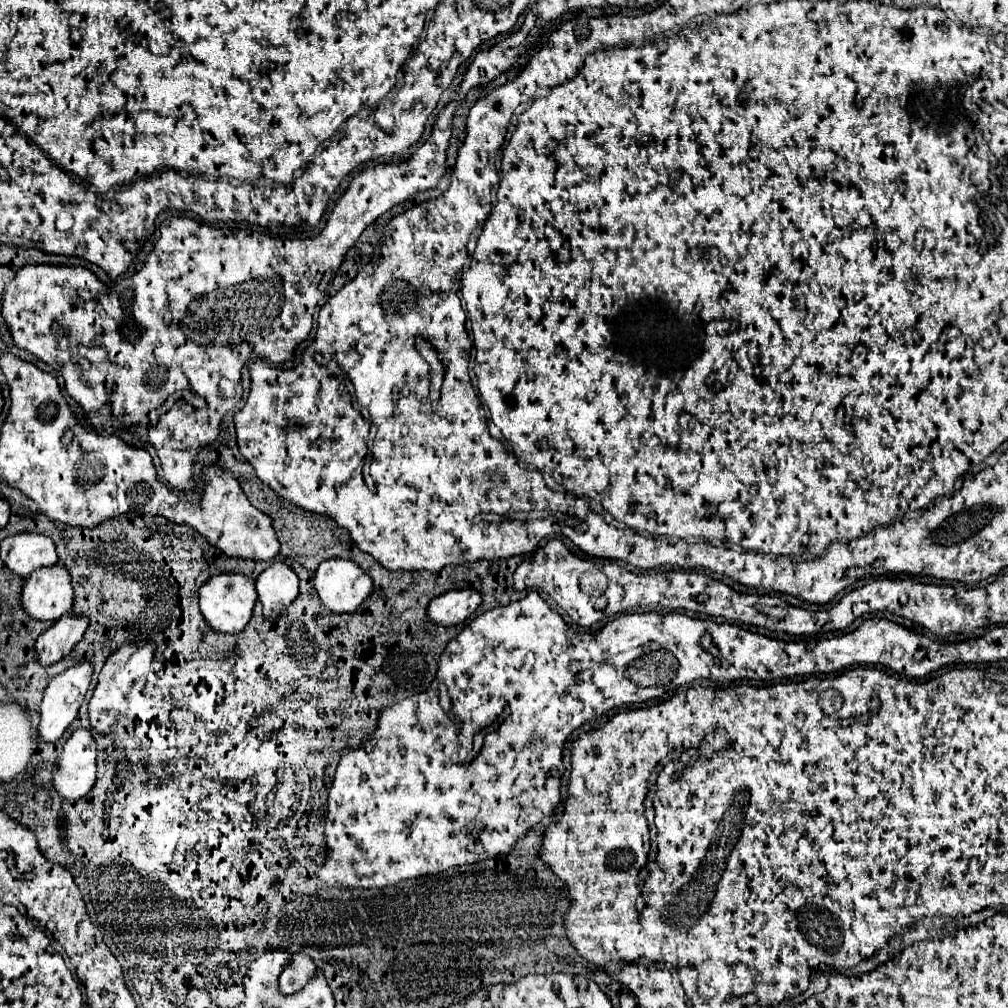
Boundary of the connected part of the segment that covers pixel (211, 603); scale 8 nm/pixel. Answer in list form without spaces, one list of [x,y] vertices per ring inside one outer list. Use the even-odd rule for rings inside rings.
[[[222,572],[212,576],[204,586],[200,588],[200,610],[206,618],[206,622],[216,630],[216,632],[226,632],[226,634],[236,634],[242,632],[248,620],[252,618],[252,608],[256,604],[256,586],[254,580],[236,574],[236,572]]]

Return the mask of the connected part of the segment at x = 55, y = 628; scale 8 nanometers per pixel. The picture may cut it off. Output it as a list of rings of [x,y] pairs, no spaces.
[[[66,614],[58,622],[54,622],[46,632],[42,632],[36,640],[36,656],[42,666],[52,666],[64,656],[68,656],[74,646],[82,640],[90,618]]]

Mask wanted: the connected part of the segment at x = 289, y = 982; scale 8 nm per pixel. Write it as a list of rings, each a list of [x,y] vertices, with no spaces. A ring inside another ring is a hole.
[[[296,954],[296,962],[288,964],[280,978],[280,992],[294,994],[306,986],[306,982],[314,976],[314,962],[302,954]]]

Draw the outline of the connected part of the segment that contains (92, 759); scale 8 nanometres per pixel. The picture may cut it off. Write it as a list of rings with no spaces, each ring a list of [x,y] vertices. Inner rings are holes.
[[[76,730],[54,766],[54,788],[66,800],[84,798],[96,782],[96,742],[90,730]]]

